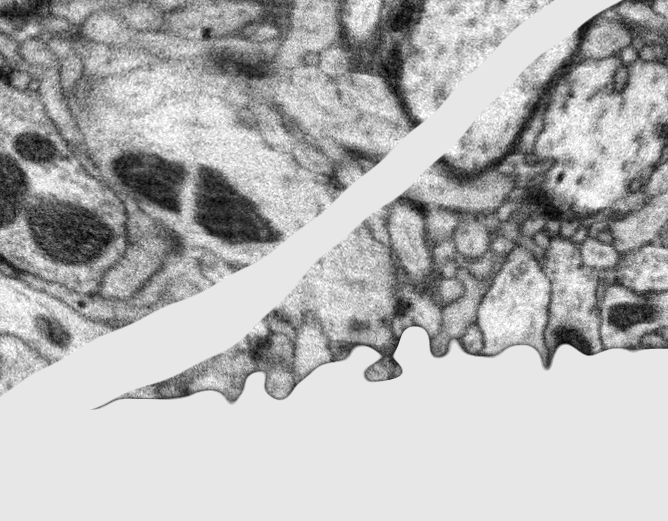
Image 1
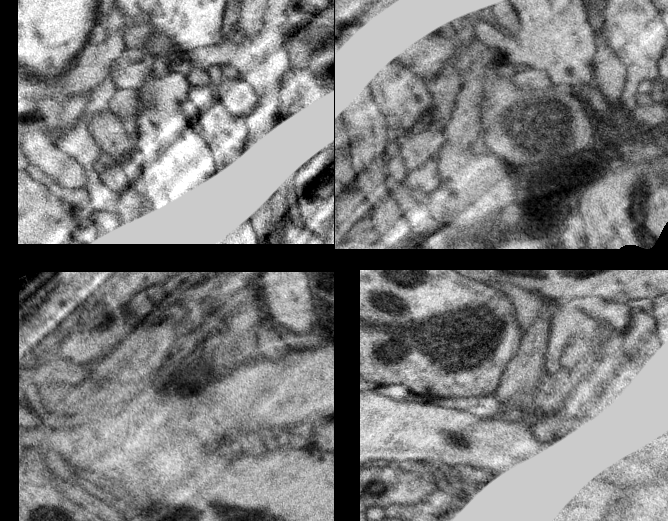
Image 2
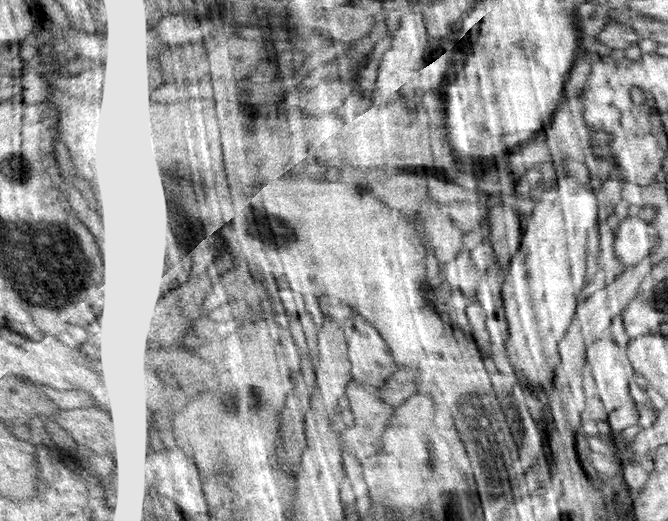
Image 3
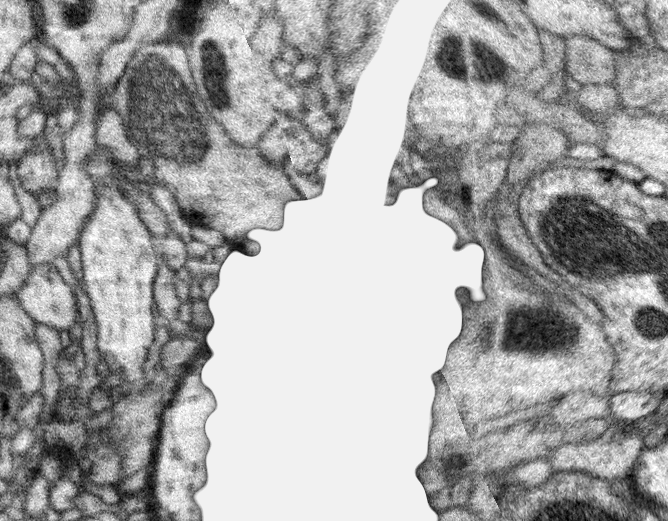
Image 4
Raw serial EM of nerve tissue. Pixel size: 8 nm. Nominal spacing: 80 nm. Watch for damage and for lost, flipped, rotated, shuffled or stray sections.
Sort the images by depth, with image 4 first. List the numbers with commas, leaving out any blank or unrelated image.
4, 3, 2, 1

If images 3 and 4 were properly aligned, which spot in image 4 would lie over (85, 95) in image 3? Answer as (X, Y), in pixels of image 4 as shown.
(580, 404)

